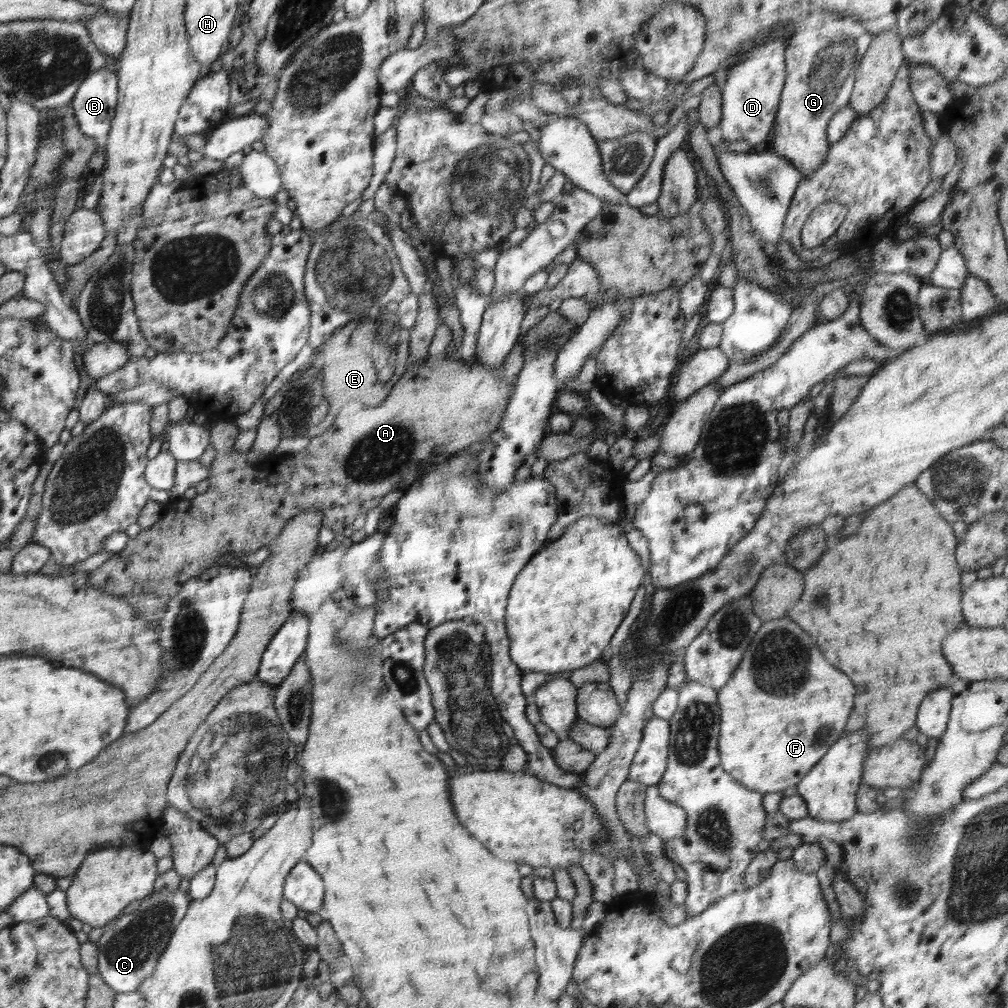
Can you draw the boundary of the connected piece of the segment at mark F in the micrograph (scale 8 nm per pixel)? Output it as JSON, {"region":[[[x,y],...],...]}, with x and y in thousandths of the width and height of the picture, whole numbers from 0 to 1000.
{"region":[[[782,611],[775,614],[766,614],[752,624],[746,636],[742,640],[738,652],[734,656],[732,662],[727,667],[724,675],[711,685],[712,698],[715,702],[715,721],[712,731],[712,744],[715,746],[715,759],[718,766],[722,766],[728,774],[732,775],[744,784],[750,784],[756,788],[762,786],[778,786],[784,780],[791,780],[796,771],[819,748],[820,744],[835,730],[837,722],[839,722],[839,714],[843,710],[843,704],[847,700],[847,681],[841,675],[839,669],[835,669],[833,665],[829,665],[821,655],[815,653],[813,645],[810,643],[810,639],[806,639],[804,631],[794,625],[786,615],[782,615]]]}

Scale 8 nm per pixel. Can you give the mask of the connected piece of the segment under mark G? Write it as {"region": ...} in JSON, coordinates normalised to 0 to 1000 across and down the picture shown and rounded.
{"region":[[[817,10],[807,11],[807,14],[791,25],[788,36],[781,41],[778,58],[780,77],[769,116],[770,130],[765,137],[770,149],[769,152],[772,155],[782,157],[786,163],[790,163],[796,177],[806,175],[813,167],[813,163],[819,159],[819,153],[821,153],[824,144],[819,136],[819,125],[829,111],[842,105],[849,68],[867,38],[867,35],[859,31],[857,22],[853,22],[853,18],[827,15],[823,11]]]}

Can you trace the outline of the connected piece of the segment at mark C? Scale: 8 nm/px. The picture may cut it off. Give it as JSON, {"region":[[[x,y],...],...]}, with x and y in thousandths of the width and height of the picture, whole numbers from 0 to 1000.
{"region":[[[159,884],[143,891],[136,903],[122,907],[111,920],[104,921],[97,938],[97,965],[116,986],[131,985],[146,973],[167,939],[173,923],[179,918],[188,897],[187,884]]]}

